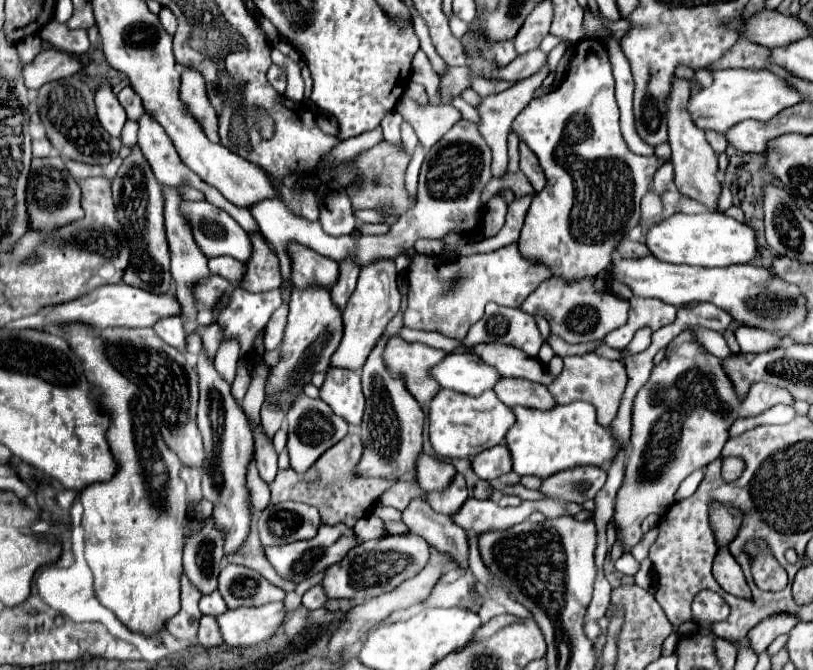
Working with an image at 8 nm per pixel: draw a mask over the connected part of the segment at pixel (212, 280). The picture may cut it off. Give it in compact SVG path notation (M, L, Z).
M209 274L209 278L201 280L197 286L195 286L195 298L205 304L207 308L213 308L219 298L231 290L231 284L223 278L223 276L217 276L217 274Z

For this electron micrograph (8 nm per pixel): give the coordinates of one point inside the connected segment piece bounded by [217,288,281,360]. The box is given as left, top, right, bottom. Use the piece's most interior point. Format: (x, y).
(248, 313)

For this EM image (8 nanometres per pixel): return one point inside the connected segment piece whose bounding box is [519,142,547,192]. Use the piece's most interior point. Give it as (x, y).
(529, 165)

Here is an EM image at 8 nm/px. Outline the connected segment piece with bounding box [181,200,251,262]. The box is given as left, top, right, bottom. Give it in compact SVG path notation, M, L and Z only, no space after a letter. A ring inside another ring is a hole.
M207 200L183 202L181 206L187 218L191 218L195 240L207 258L231 256L241 262L251 258L249 234L225 210L209 204Z

